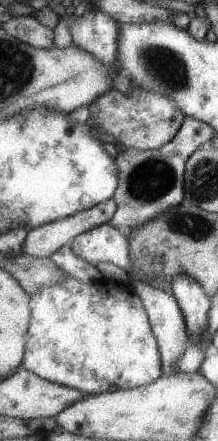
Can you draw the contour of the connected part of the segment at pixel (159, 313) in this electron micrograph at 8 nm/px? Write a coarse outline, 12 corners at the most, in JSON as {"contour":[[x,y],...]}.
{"contour":[[133,280],[163,358],[177,374],[189,331],[173,293]]}

